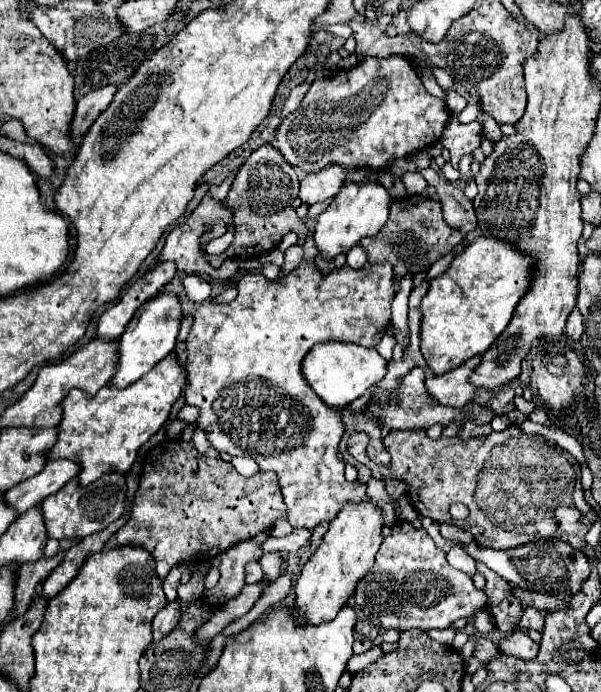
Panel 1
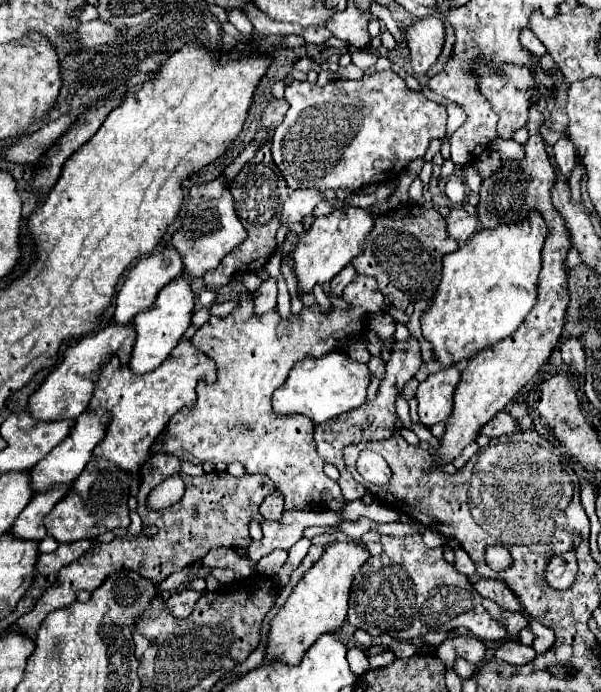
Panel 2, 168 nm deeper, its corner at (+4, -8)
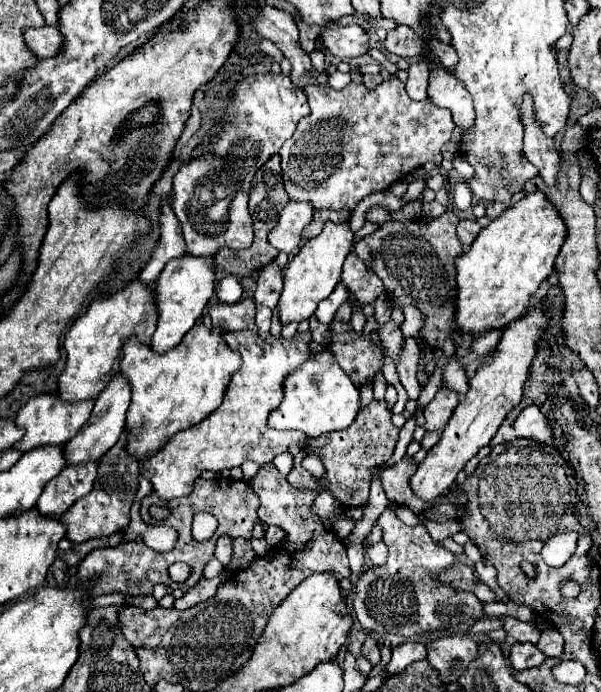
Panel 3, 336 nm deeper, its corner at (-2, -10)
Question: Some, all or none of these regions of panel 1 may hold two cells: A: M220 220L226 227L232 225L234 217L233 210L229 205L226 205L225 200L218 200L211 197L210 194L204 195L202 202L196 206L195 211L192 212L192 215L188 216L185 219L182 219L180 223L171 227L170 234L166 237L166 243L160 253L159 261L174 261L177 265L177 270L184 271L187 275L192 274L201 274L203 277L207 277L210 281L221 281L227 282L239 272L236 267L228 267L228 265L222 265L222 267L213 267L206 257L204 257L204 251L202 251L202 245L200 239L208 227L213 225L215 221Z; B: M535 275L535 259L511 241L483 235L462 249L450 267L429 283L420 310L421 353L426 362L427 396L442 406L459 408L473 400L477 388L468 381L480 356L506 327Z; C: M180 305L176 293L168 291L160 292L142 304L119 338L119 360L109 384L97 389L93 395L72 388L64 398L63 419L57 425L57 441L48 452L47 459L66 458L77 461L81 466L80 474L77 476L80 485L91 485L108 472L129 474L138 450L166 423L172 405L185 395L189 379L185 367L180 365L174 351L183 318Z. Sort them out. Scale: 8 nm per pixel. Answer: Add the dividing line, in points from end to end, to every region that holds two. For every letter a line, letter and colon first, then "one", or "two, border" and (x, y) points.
A: one
B: two, border (479, 357), (477, 355), (472, 356), (455, 368), (440, 374), (426, 373)
C: two, border (173, 350), (126, 386), (118, 388), (109, 384)

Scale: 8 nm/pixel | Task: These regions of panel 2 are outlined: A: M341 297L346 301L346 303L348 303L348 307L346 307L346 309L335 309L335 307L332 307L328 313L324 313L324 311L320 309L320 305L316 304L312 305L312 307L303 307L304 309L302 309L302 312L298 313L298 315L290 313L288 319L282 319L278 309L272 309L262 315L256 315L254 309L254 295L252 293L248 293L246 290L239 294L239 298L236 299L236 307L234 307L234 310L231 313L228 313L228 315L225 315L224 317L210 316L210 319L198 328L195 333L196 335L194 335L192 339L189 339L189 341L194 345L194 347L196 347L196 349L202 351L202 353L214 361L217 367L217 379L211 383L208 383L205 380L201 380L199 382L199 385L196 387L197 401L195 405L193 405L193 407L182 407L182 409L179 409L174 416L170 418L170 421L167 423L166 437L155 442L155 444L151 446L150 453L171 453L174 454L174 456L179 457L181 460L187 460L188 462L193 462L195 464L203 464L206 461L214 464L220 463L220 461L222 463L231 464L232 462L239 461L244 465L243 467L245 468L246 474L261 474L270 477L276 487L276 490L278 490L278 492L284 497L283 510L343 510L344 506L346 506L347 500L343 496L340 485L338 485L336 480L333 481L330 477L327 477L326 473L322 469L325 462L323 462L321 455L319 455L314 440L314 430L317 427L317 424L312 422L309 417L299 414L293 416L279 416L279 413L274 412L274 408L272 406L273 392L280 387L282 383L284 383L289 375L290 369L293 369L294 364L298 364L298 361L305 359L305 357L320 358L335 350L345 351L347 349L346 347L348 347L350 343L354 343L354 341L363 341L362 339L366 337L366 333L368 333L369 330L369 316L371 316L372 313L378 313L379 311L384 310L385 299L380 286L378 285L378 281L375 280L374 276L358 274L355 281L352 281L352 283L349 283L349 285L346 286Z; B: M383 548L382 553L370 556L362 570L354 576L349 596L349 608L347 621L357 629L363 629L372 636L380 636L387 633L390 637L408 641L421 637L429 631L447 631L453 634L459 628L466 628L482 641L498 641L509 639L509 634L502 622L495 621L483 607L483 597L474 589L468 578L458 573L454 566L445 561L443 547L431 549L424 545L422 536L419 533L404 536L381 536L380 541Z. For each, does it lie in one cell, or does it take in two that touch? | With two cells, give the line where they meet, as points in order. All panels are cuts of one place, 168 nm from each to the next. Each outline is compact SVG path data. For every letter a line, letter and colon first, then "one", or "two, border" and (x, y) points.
A: one
B: one

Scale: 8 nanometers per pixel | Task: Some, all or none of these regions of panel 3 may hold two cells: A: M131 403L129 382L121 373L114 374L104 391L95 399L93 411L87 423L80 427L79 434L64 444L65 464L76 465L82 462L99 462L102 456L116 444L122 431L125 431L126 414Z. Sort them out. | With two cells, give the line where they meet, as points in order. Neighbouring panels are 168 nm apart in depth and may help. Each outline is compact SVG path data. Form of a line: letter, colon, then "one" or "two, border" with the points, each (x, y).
A: one

